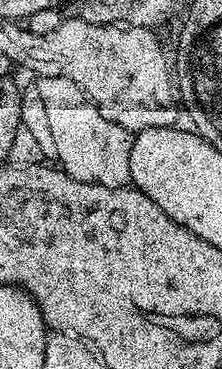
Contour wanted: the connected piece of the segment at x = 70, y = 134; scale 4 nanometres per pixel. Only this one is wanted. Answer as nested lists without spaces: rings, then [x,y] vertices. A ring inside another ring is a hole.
[[[40,76],[34,84],[49,118],[50,131],[57,145],[55,160],[61,171],[77,182],[110,188],[128,187],[131,184],[129,150],[132,133],[102,116],[79,89],[77,82],[60,76]]]

